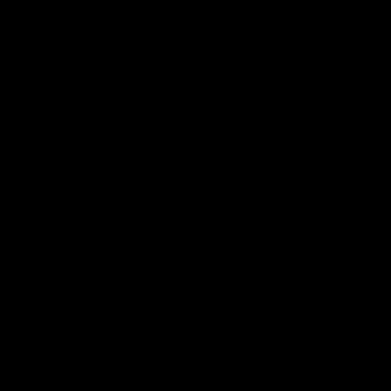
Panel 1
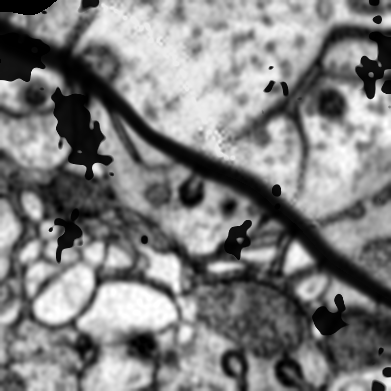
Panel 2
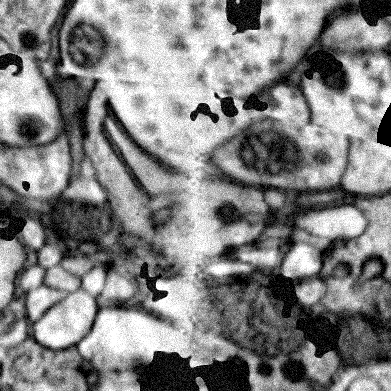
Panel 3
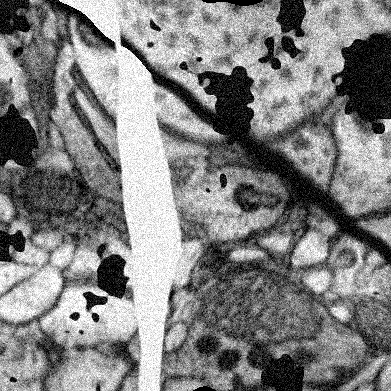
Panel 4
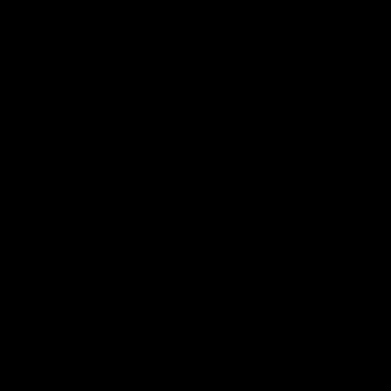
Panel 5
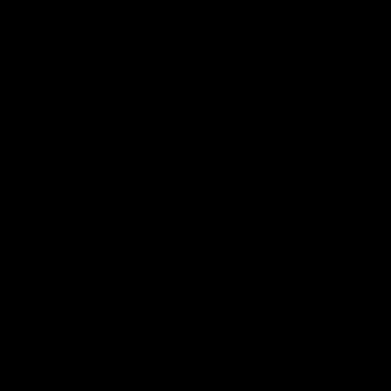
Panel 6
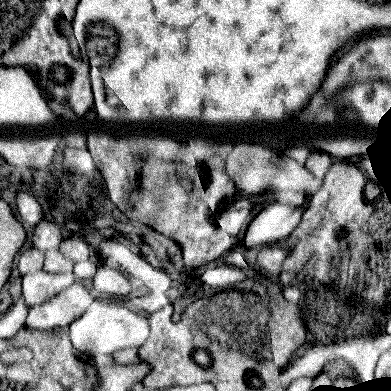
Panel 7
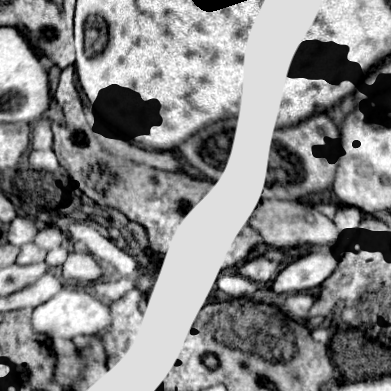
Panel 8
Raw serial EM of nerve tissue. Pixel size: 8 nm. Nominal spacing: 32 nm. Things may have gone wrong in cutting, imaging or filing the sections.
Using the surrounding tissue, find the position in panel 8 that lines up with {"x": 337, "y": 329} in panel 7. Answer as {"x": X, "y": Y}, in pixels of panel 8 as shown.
{"x": 366, "y": 368}

